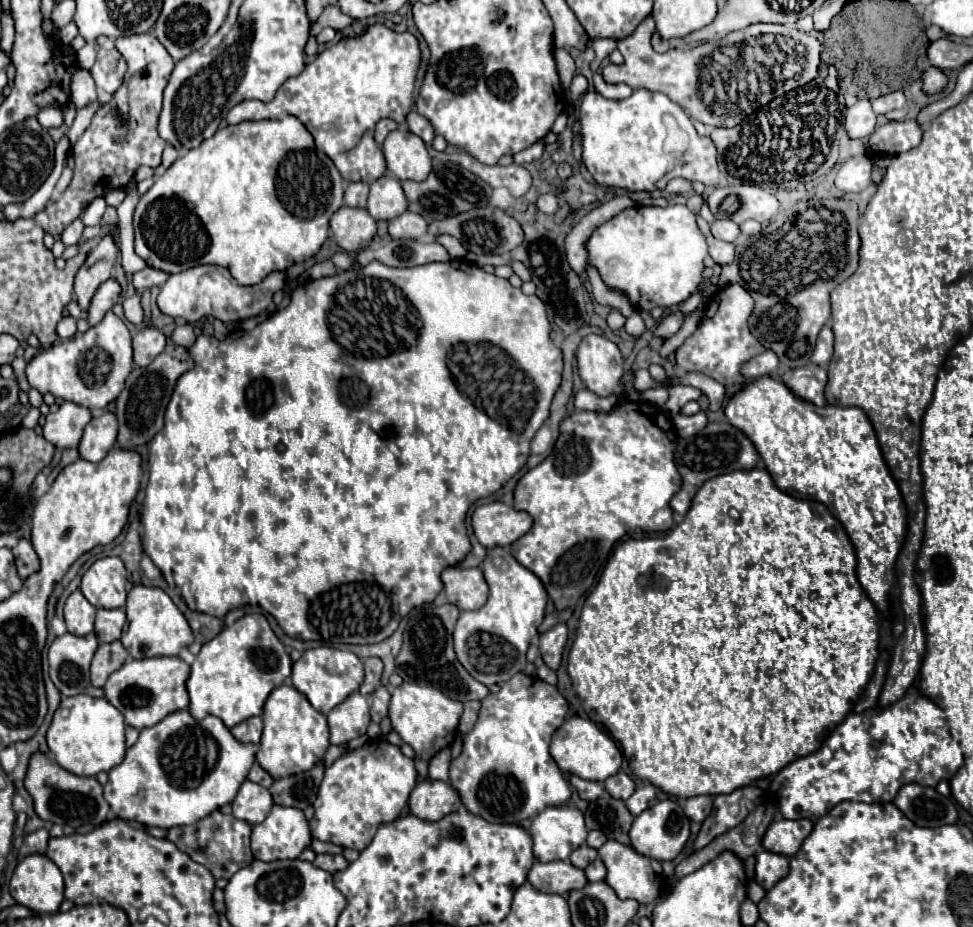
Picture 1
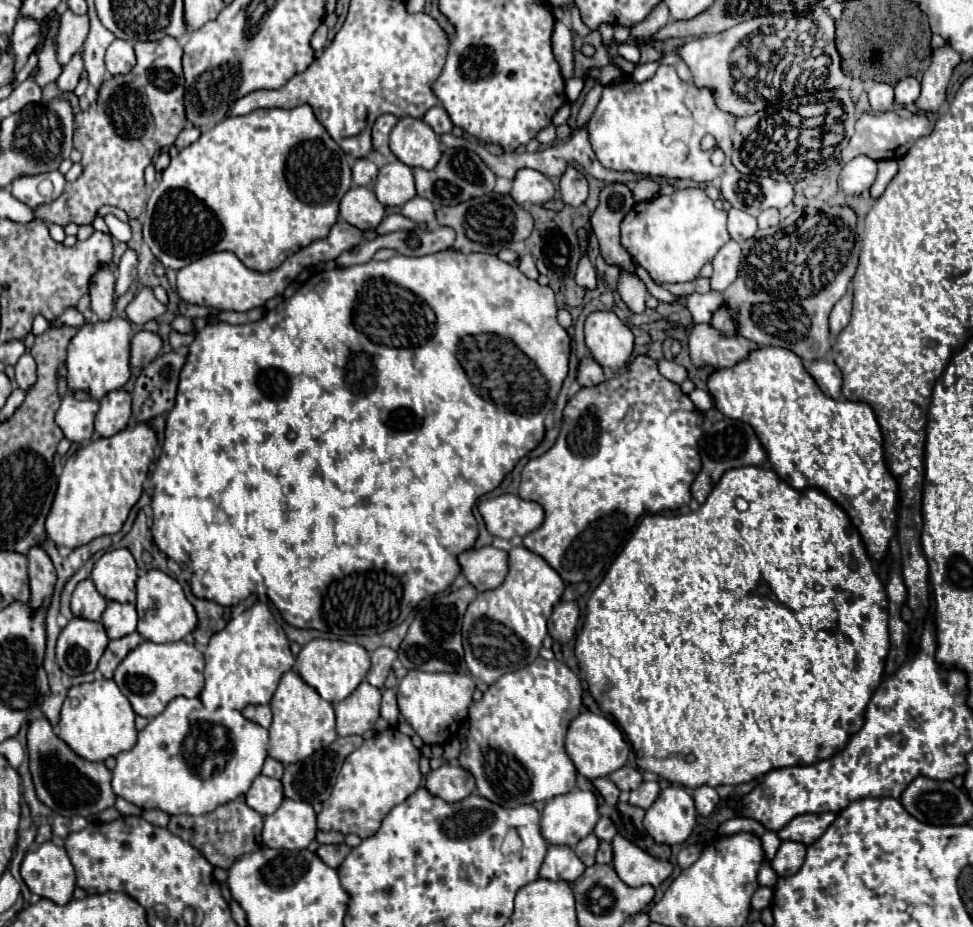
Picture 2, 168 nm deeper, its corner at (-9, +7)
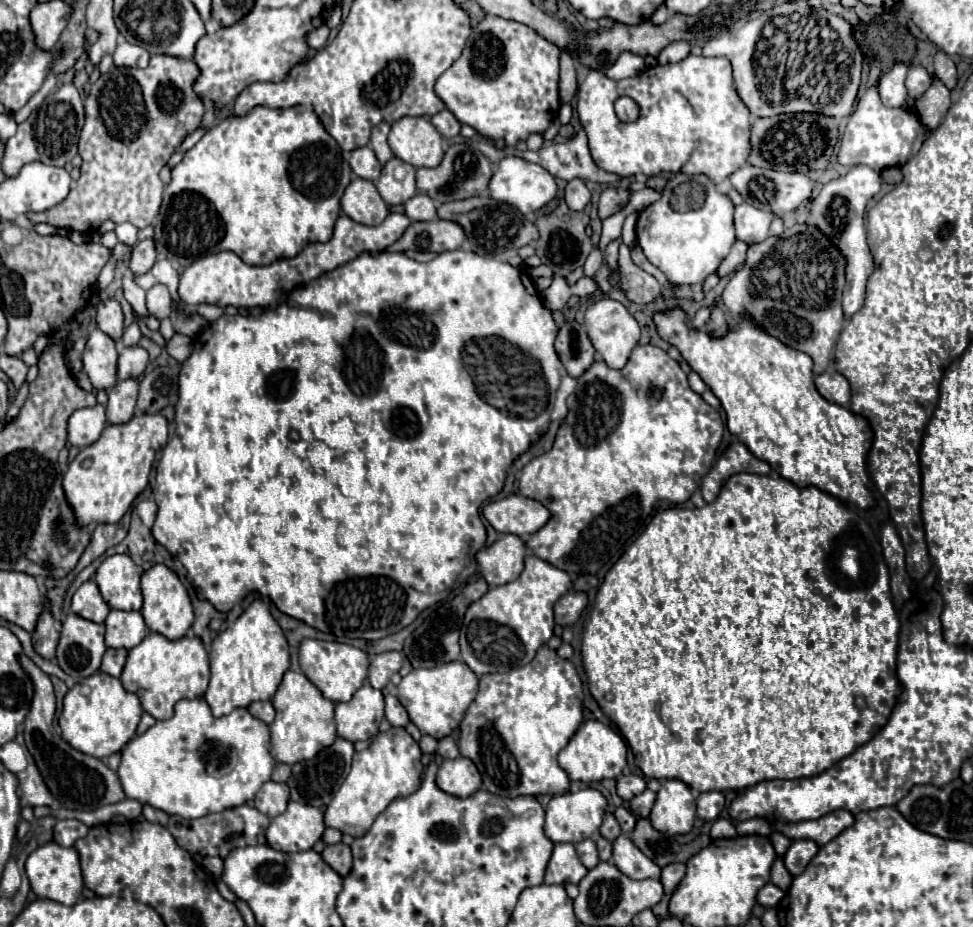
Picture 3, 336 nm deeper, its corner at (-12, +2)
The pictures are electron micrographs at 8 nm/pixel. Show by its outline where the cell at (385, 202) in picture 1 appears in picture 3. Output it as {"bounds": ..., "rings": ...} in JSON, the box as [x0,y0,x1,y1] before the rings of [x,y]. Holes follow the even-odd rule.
{"bounds":[376,158,416,204],"rings":[[[392,158],[382,166],[376,188],[386,204],[404,204],[416,194],[416,168],[400,158]]]}

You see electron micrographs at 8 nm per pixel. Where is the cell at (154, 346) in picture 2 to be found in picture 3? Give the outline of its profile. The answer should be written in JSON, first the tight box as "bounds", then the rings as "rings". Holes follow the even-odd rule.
{"bounds":[118,346,148,380],"rings":[[[140,346],[124,348],[120,350],[118,356],[118,380],[128,380],[128,378],[138,378],[148,366],[148,352]]]}

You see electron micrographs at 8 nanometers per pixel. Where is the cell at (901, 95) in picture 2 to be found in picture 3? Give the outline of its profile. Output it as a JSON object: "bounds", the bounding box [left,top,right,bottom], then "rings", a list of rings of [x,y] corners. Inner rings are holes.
{"bounds":[906,66,932,100],"rings":[[[910,66],[908,70],[908,78],[906,78],[906,88],[912,100],[920,98],[932,84],[932,76],[926,72],[924,66]]]}

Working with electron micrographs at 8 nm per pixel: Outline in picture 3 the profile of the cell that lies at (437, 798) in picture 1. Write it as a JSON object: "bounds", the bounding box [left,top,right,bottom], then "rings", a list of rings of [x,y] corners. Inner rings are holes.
{"bounds":[436,756,482,798],"rings":[[[460,756],[454,760],[444,760],[440,764],[436,784],[438,784],[438,788],[442,788],[448,794],[466,798],[482,788],[482,778],[480,778],[480,772],[474,766],[474,762],[470,758]]]}

